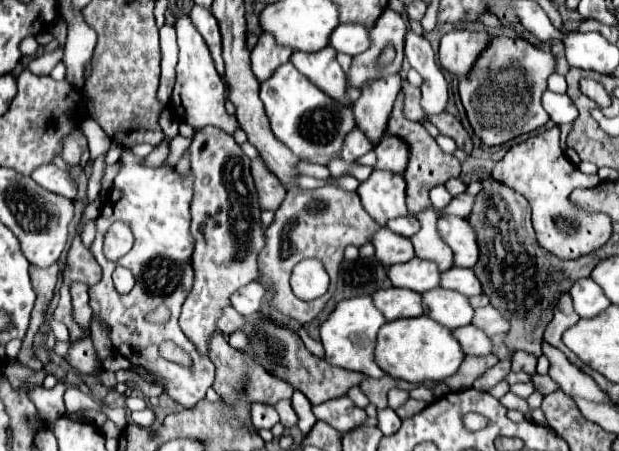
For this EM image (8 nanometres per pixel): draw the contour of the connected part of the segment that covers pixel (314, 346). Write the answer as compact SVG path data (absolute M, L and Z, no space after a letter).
M301 326L299 328L298 334L301 337L302 341L305 343L305 346L309 349L309 351L311 351L311 353L313 353L317 357L323 359L323 357L324 357L324 349L323 349L323 346L322 346L321 342L311 339L307 335L304 326Z

